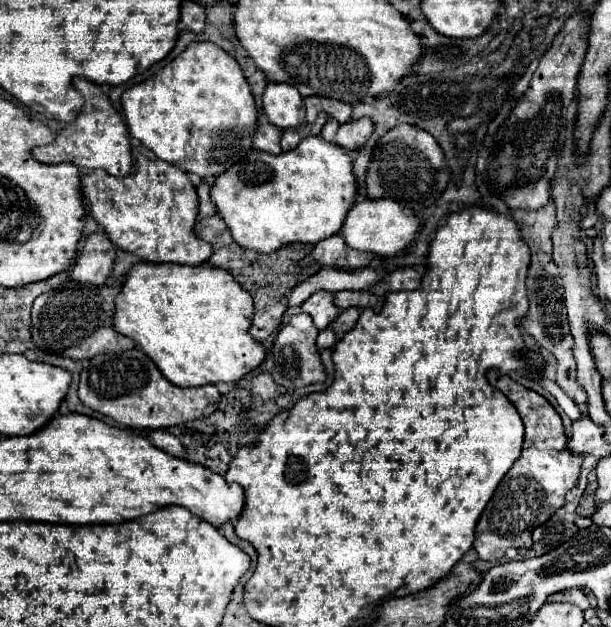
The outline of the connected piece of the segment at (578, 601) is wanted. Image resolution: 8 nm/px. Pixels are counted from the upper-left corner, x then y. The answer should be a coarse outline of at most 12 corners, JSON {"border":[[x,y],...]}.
{"border":[[579,588],[551,594],[547,602],[569,602],[581,610],[589,608],[589,600]]}

